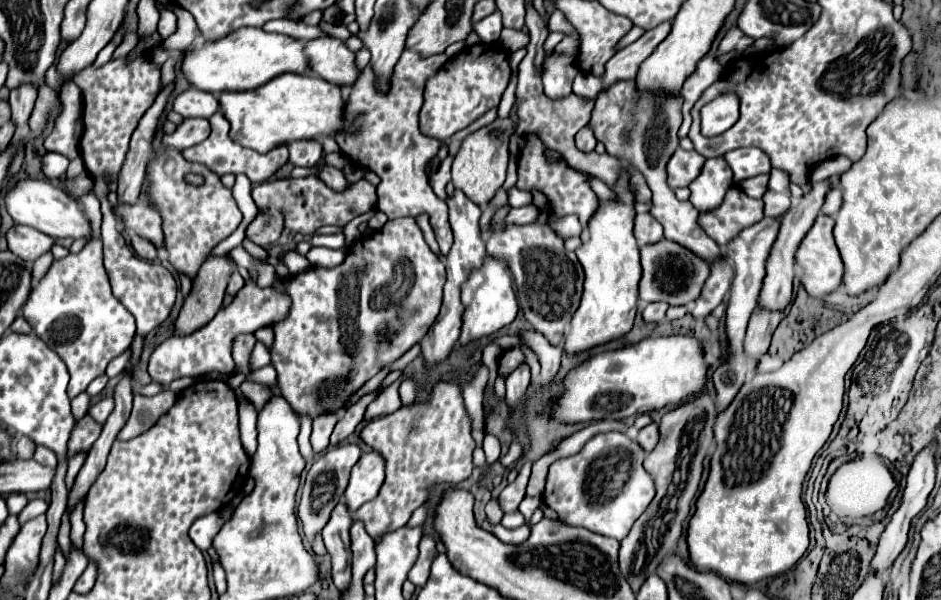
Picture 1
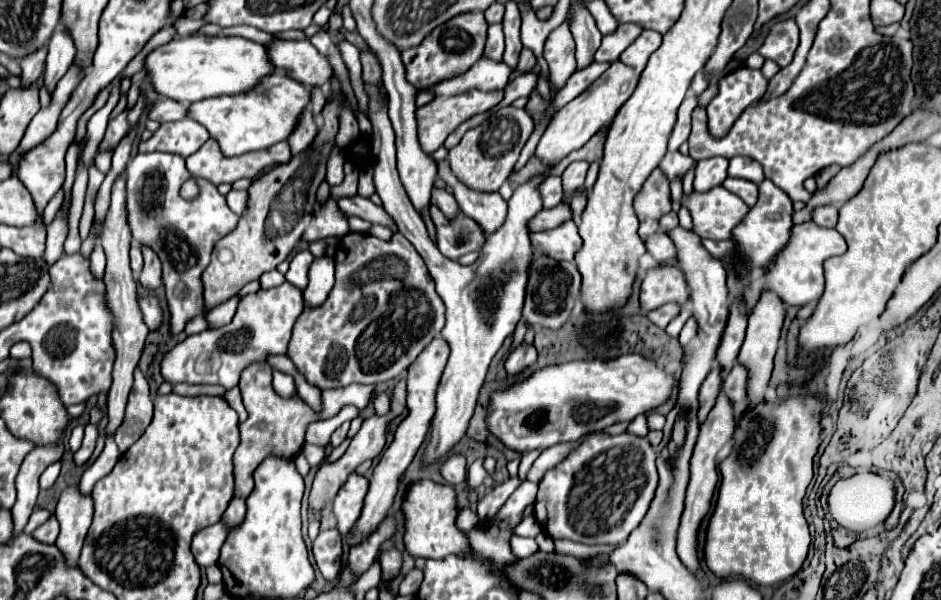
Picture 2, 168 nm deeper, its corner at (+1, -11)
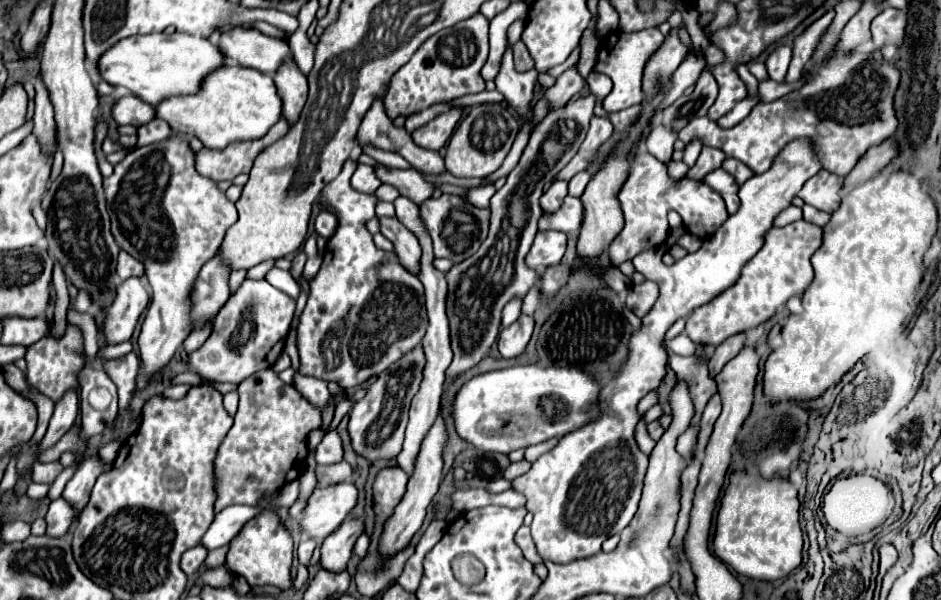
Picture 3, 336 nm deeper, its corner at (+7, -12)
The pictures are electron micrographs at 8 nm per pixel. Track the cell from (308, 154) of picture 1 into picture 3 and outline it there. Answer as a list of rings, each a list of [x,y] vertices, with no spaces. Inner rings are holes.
[[[284,63],[284,67],[274,75],[274,79],[276,79],[276,87],[280,87],[280,95],[284,99],[284,119],[292,127],[298,123],[306,97],[308,97],[306,77],[300,73],[296,63]]]

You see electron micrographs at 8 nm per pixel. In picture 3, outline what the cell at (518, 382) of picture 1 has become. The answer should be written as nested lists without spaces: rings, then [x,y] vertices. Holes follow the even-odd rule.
[[[520,315],[520,319],[514,325],[502,329],[498,335],[500,355],[504,359],[512,359],[512,357],[522,355],[528,341],[530,341],[532,329],[534,329],[534,319],[528,315]]]

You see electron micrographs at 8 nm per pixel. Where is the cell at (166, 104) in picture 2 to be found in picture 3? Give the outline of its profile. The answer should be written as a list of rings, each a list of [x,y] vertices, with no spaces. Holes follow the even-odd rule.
[[[136,95],[120,97],[112,109],[112,115],[118,125],[146,125],[152,119],[156,119],[156,107],[138,99]]]

